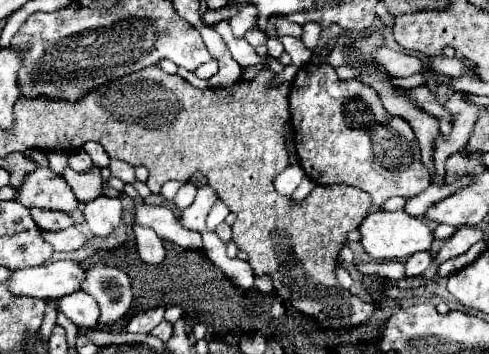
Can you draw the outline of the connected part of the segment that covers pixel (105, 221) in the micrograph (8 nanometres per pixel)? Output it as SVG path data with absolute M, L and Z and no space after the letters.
M98 196L84 206L84 218L94 236L106 238L122 222L122 202L120 198Z

